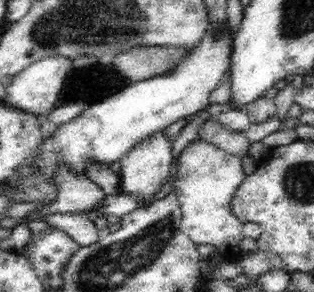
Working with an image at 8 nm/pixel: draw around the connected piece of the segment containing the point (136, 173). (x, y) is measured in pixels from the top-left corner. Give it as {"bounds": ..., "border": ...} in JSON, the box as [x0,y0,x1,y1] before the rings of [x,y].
{"bounds":[118,131,174,206],"border":[[[159,131],[155,135],[138,140],[133,149],[125,157],[121,157],[122,166],[118,174],[122,193],[132,193],[138,199],[142,199],[145,206],[151,203],[153,196],[160,191],[171,175],[171,162],[174,158],[171,142],[162,131]]]}

